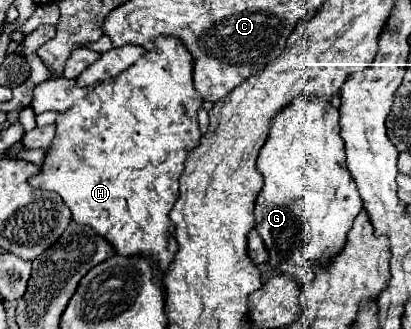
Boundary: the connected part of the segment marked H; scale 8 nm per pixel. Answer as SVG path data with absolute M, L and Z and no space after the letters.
M158 37L156 51L144 53L132 67L116 79L92 87L72 109L56 121L56 137L48 147L48 157L42 171L32 177L32 185L58 193L72 211L72 219L92 227L104 237L122 257L148 257L154 269L152 281L162 287L170 263L178 251L175 226L170 221L170 209L178 199L178 177L184 171L184 161L202 133L196 111L202 97L192 85L192 55L174 37Z

